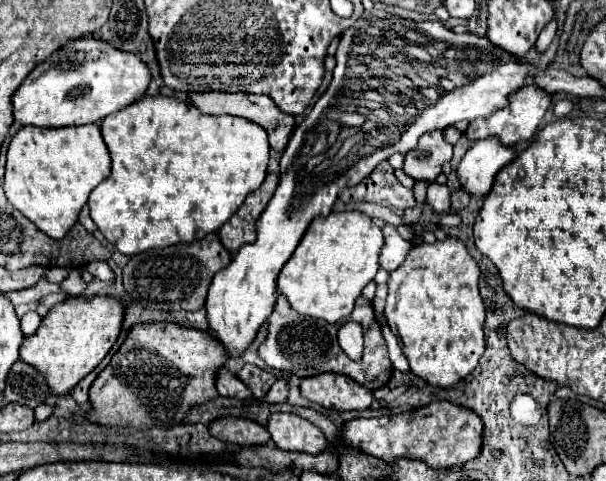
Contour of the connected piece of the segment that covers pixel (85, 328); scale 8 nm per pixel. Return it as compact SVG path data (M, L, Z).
M70 296L42 318L42 324L32 336L24 338L20 360L42 372L50 394L68 394L110 352L118 338L122 316L124 304L114 296Z

